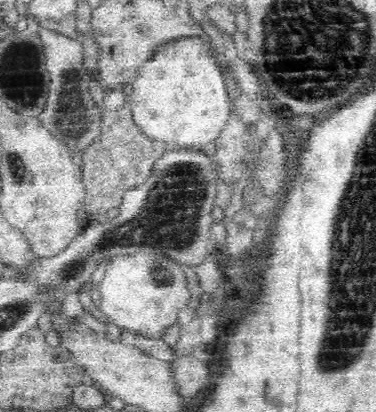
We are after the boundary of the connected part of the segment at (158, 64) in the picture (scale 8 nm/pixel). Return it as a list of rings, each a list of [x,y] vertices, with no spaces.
[[[189,35],[168,41],[157,48],[153,57],[138,70],[133,81],[131,95],[126,103],[132,111],[135,123],[153,140],[164,141],[170,148],[211,149],[229,121],[232,113],[231,97],[227,95],[227,77],[222,64],[213,52],[213,44],[202,35]]]

